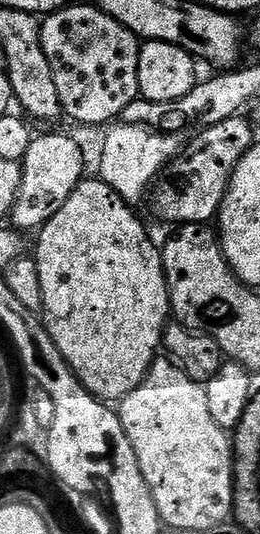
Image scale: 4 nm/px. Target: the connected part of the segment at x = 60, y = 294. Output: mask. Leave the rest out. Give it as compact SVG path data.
M101 177L83 178L72 197L60 205L60 213L37 232L38 248L32 251L44 292L40 318L46 324L46 332L56 341L56 349L64 353L64 361L68 361L78 380L95 399L103 401L120 401L146 382L148 369L159 358L162 333L172 315L162 252L159 244L150 240L134 210Z

